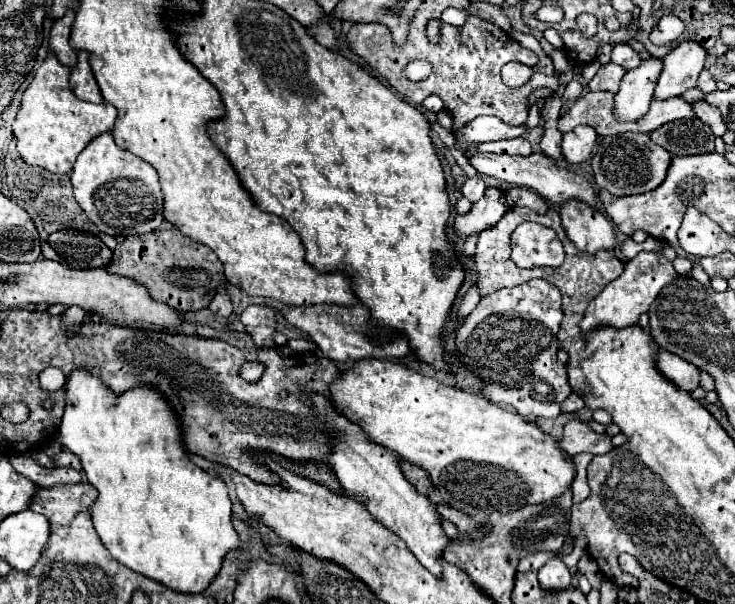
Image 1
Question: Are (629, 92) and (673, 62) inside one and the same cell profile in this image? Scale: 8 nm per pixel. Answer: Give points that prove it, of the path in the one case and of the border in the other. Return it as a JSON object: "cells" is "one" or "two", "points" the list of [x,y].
{"cells":"two","points":[[654,99],[655,87],[658,83],[658,78],[660,77],[660,74],[663,70],[663,59]]}

